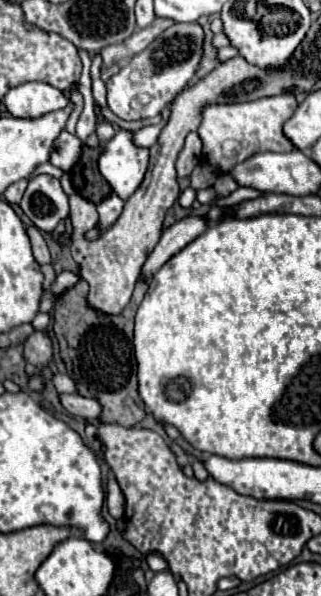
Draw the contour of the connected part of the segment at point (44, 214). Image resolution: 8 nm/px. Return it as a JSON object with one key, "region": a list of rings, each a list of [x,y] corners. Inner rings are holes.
{"region":[[[38,174],[28,180],[20,208],[34,222],[34,226],[46,232],[52,232],[62,218],[70,216],[68,196],[64,194],[60,180],[48,174]]]}

